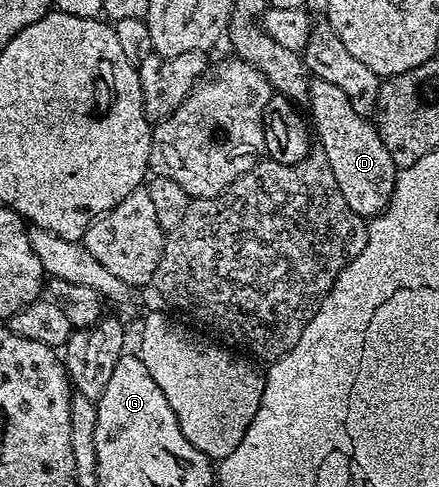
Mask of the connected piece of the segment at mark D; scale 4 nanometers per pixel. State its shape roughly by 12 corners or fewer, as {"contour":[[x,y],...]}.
{"contour":[[310,79],[307,112],[347,206],[384,212],[399,169],[339,86]]}

